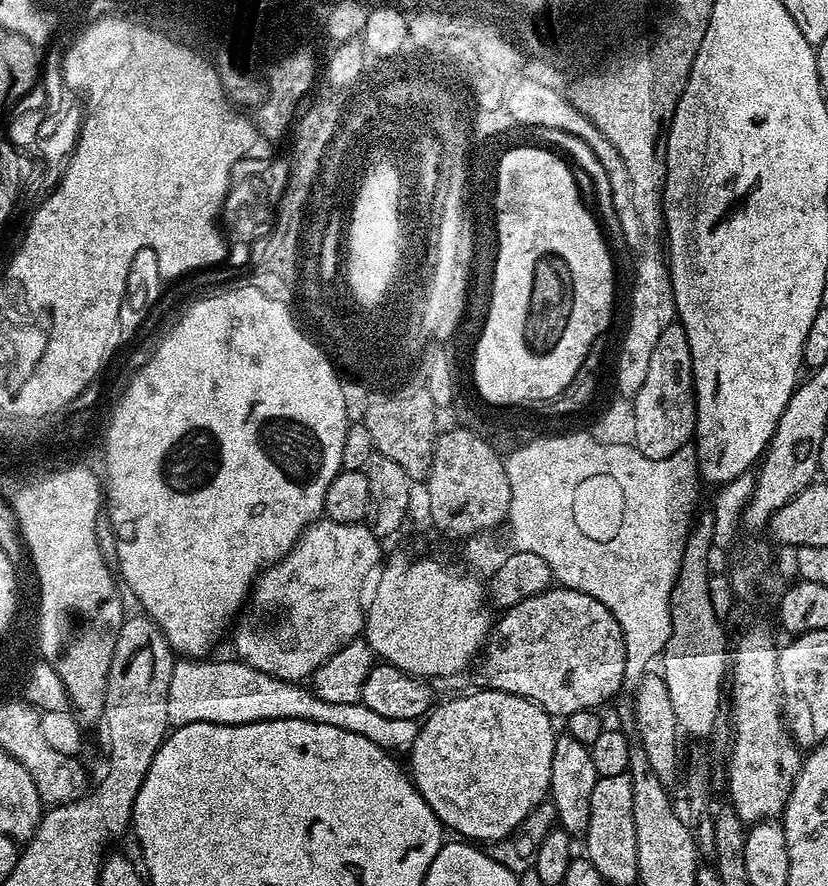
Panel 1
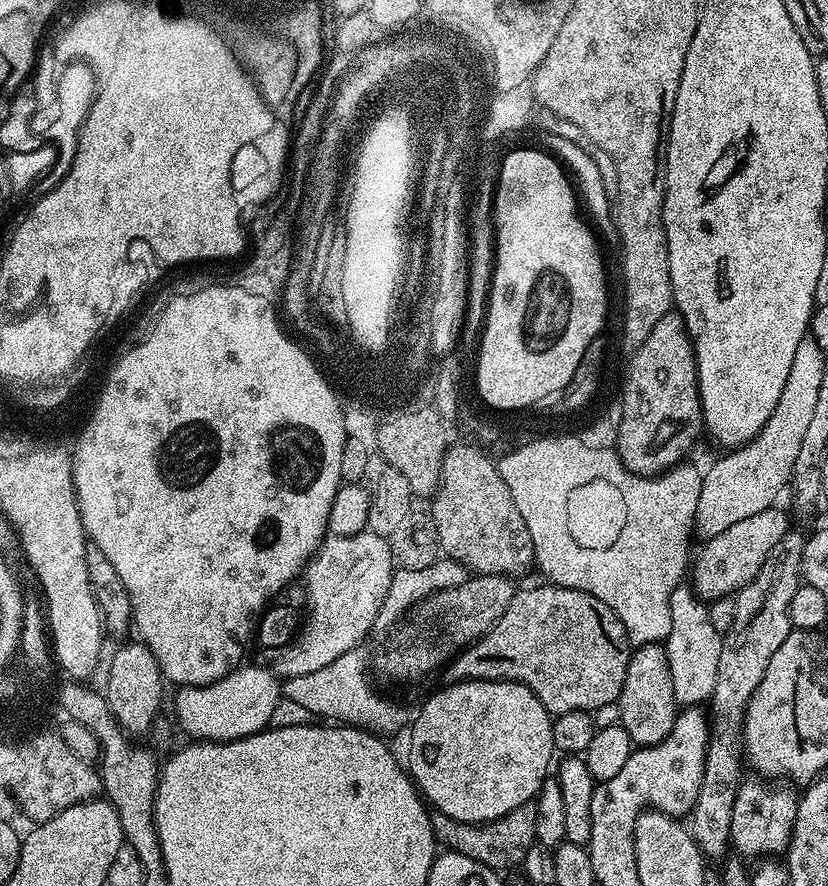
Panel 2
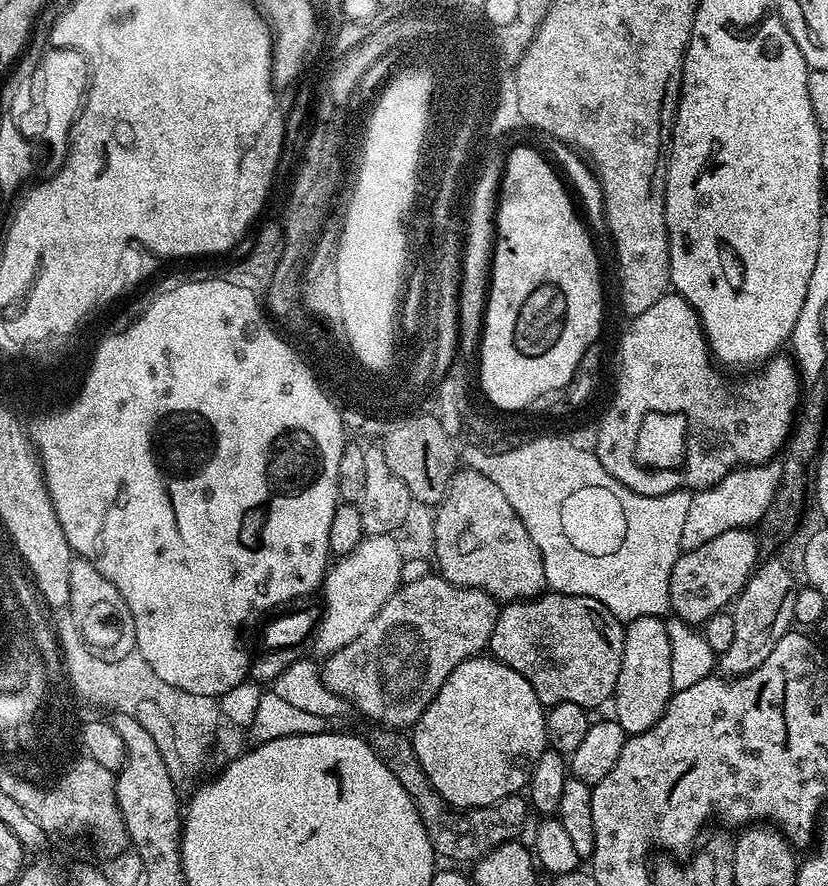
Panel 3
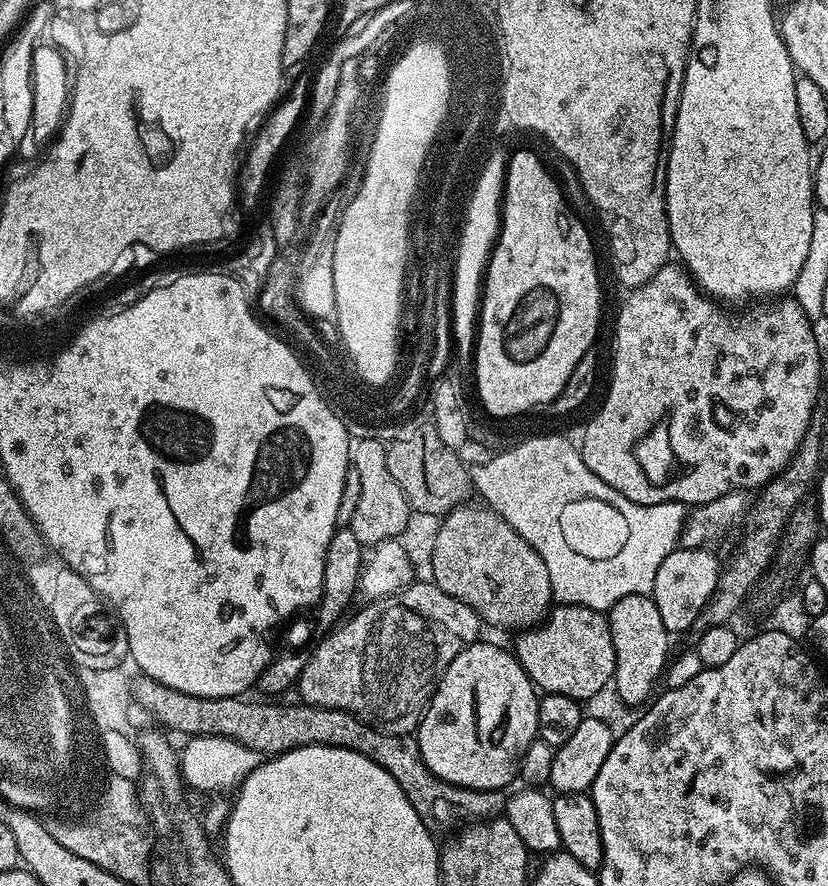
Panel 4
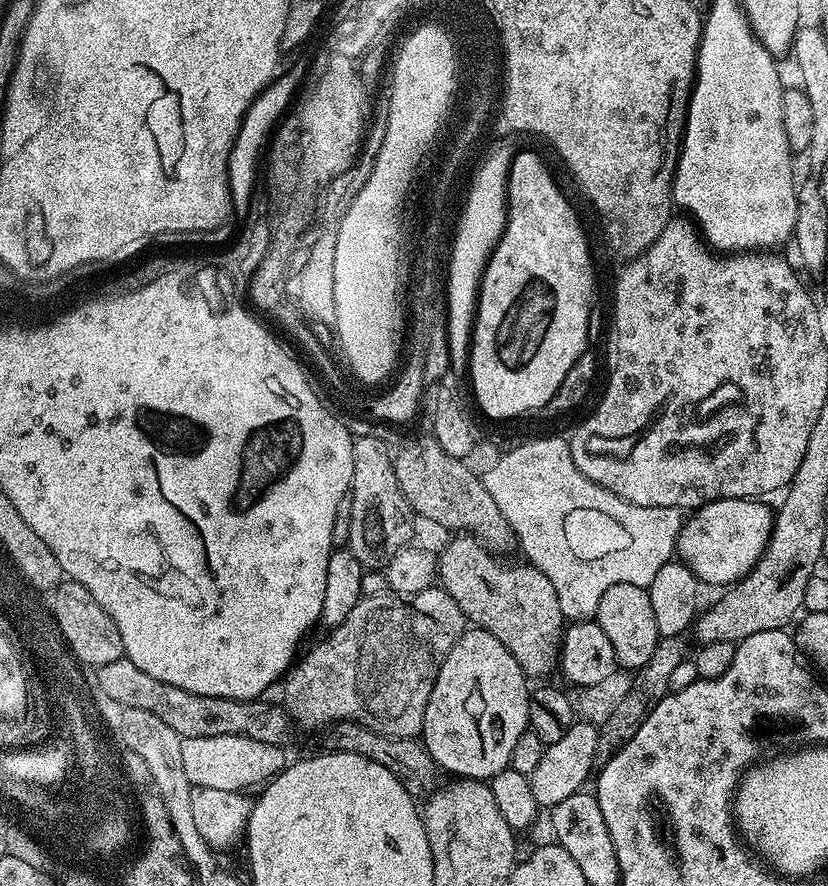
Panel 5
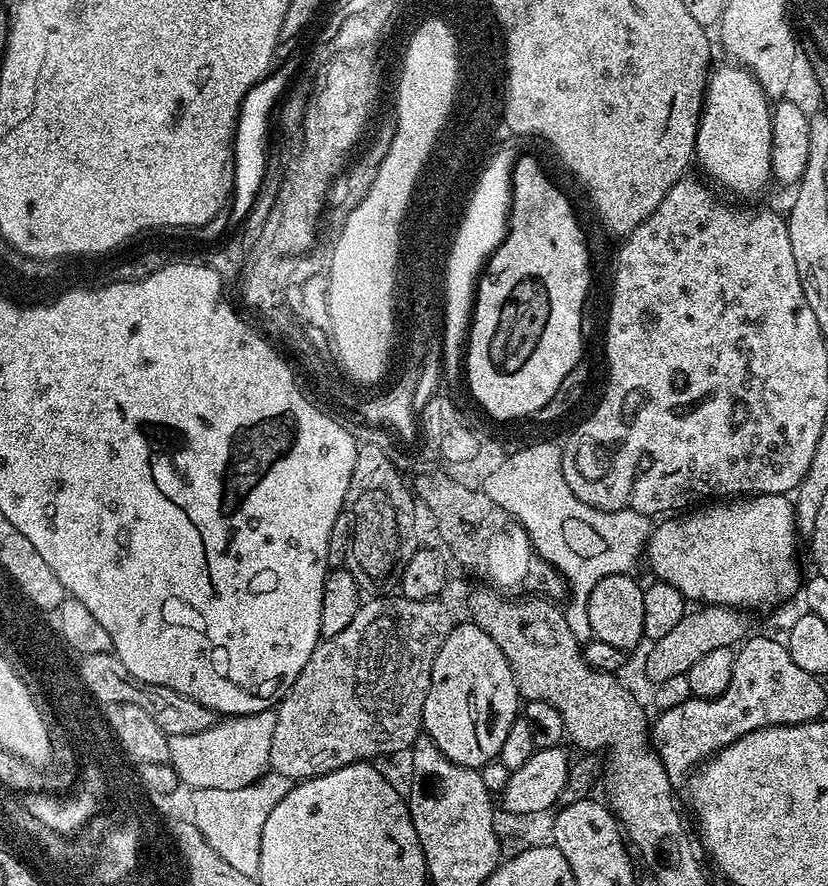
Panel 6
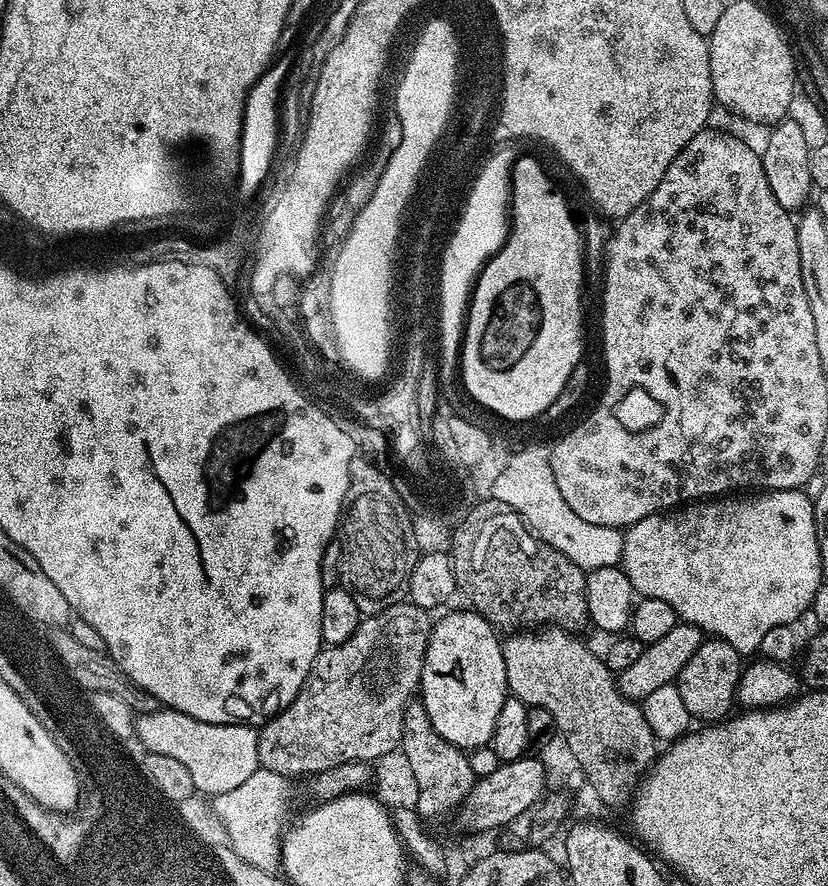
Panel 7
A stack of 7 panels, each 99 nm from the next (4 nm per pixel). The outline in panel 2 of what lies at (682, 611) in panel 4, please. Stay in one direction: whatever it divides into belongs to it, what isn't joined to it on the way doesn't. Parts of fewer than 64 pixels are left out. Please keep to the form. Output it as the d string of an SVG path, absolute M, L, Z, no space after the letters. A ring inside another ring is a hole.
M773 506L762 510L762 514L753 514L743 522L737 522L722 534L709 536L703 541L700 553L695 553L690 564L690 587L696 596L704 602L721 600L724 596L732 596L751 582L762 570L762 562L766 562L766 554L774 550L778 538L782 538L790 530L788 516L780 509Z

